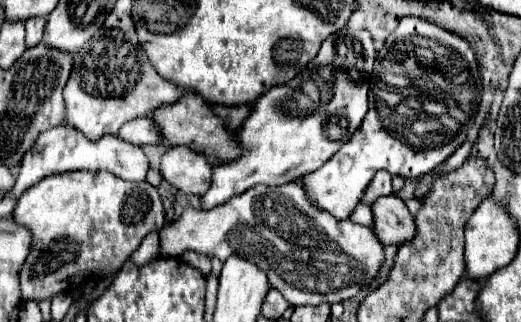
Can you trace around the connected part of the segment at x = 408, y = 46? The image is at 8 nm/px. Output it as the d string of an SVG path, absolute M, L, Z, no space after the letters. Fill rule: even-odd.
M408 16L398 28L388 36L384 48L378 52L374 72L370 76L368 92L368 114L364 116L360 128L322 168L302 176L300 180L306 186L308 198L320 208L328 210L336 220L346 220L356 208L362 192L378 170L388 170L390 174L400 174L406 178L420 178L442 164L468 136L468 130L474 126L480 100L482 100L482 80L472 48L466 40L448 32L446 28L428 22L424 16ZM448 112L448 122L440 122ZM416 122L428 124L428 132L422 138L416 138Z

